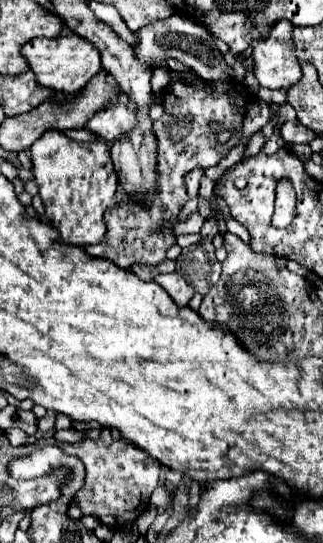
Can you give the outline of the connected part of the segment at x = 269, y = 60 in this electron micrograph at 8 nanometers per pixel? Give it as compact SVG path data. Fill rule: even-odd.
M277 23L269 39L253 43L255 77L261 87L267 89L289 89L301 79L301 65L295 57L293 25Z

